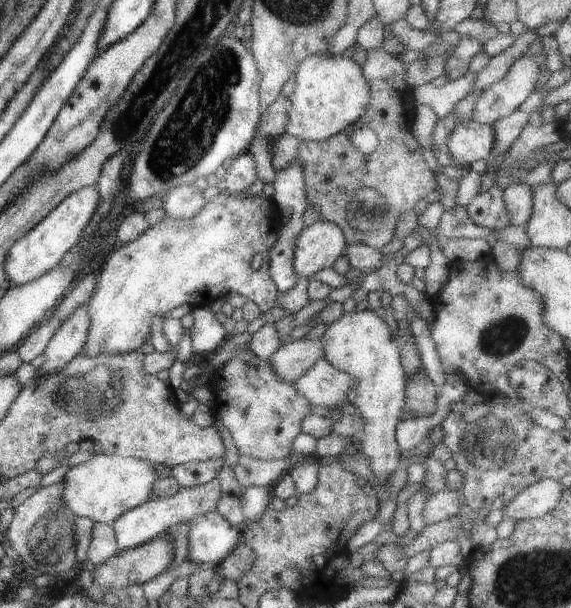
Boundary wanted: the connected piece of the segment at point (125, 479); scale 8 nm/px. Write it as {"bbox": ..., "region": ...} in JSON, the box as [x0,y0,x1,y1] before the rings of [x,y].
{"bbox":[60,454,161,525],"region":[[[94,454],[91,459],[67,470],[60,499],[75,516],[111,525],[118,516],[151,498],[152,486],[161,478],[152,466],[133,457]]]}

